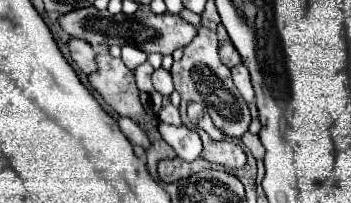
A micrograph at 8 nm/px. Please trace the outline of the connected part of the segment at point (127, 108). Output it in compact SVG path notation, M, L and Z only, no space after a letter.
M97 54L97 64L99 64L99 72L95 72L95 74L89 76L91 84L95 86L95 90L105 98L105 102L107 102L119 116L131 118L133 122L137 122L137 124L145 130L145 134L147 134L149 140L151 140L151 148L147 150L147 168L149 168L151 176L153 176L155 180L159 180L159 176L157 176L157 162L159 162L159 160L165 160L165 158L173 158L173 156L175 156L175 150L161 138L157 126L153 124L151 112L145 112L145 104L143 104L143 100L141 100L141 92L139 92L139 88L135 86L135 76L133 76L133 72L131 72L127 66L123 66L123 60L121 60L121 58L113 58L111 54L109 54L109 56Z

